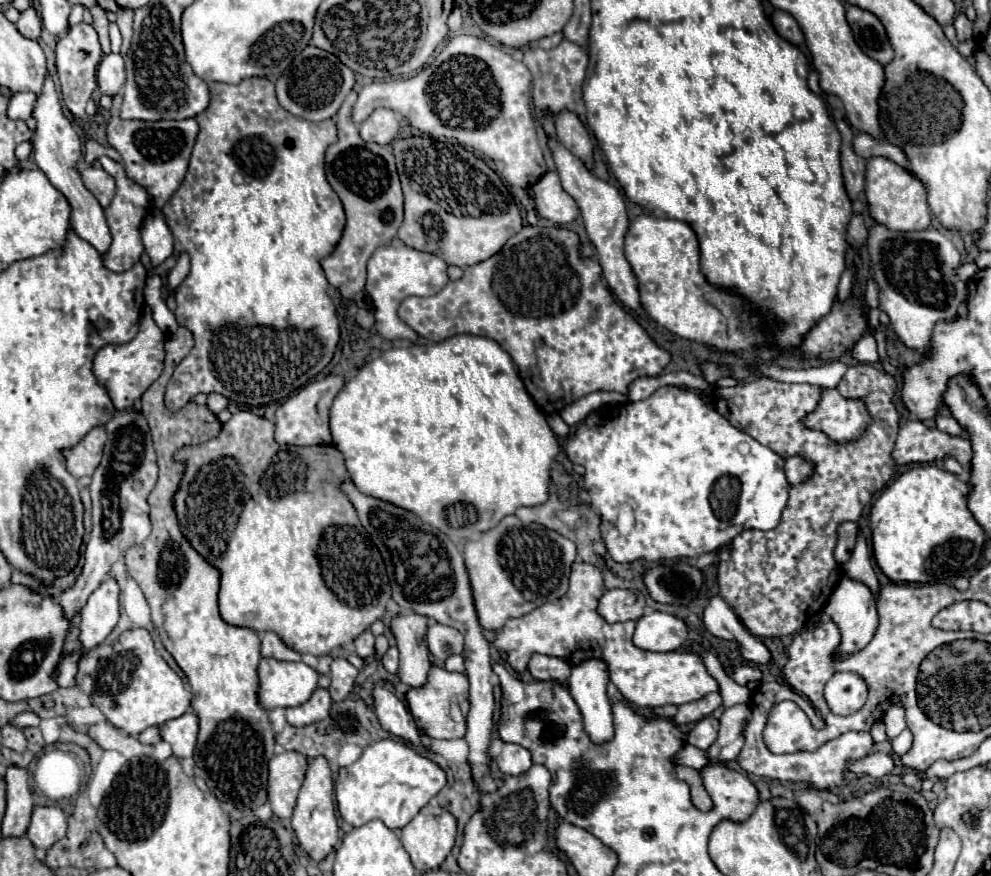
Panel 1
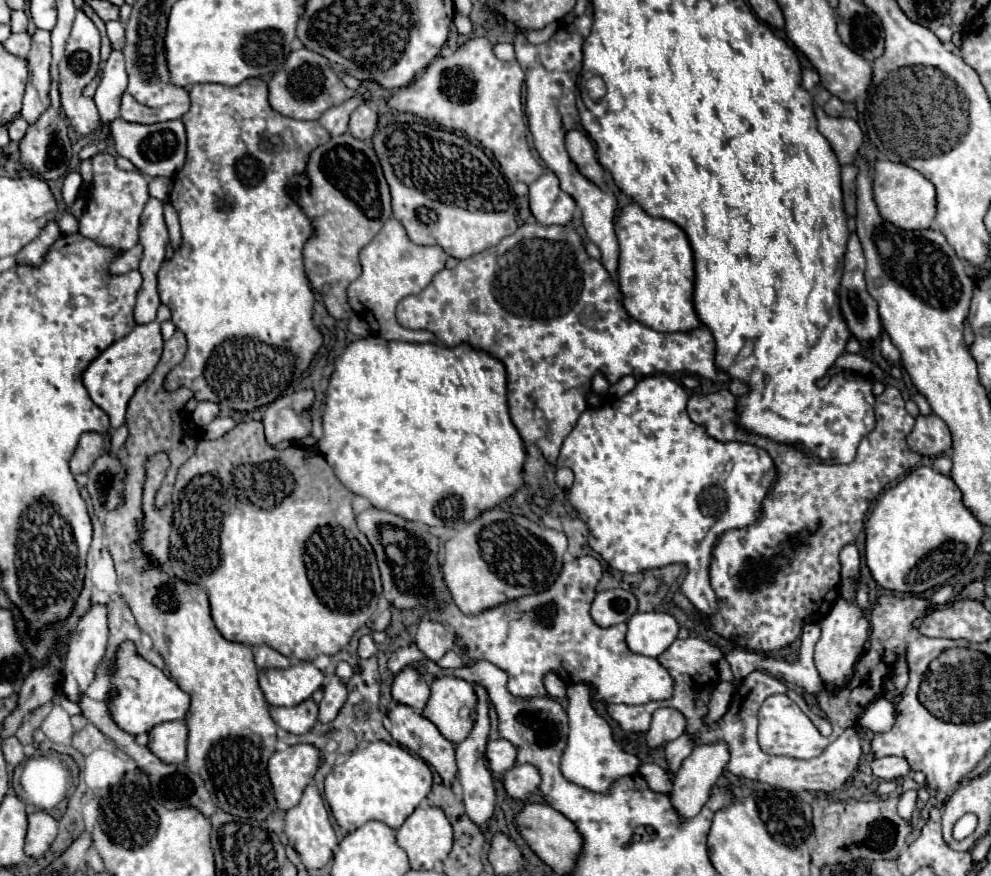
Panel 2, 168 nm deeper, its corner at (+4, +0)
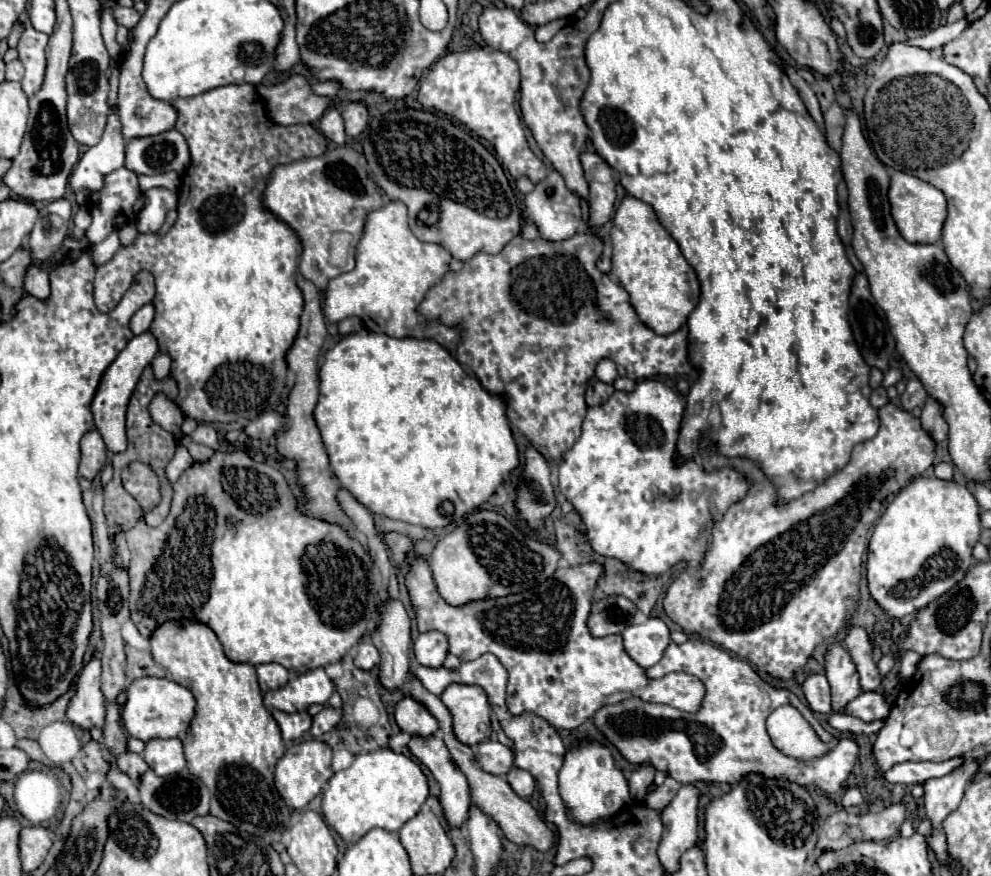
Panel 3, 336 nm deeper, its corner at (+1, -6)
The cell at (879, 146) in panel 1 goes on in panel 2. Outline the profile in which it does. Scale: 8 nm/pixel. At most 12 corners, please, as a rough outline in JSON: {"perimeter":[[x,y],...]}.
{"perimeter":[[815,104],[819,132],[841,166],[853,164],[863,132],[853,118],[829,118]]}

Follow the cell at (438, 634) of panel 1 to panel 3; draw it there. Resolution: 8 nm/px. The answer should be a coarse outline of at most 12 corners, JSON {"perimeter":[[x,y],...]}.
{"perimeter":[[424,632],[414,642],[420,664],[438,668],[448,654],[442,632]]}

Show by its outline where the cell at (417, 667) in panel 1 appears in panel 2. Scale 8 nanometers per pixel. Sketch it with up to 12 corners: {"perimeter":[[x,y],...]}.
{"perimeter":[[407,666],[395,676],[391,694],[397,704],[421,712],[429,684]]}

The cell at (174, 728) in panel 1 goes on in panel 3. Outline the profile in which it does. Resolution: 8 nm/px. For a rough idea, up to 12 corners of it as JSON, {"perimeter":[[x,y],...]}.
{"perimeter":[[152,738],[142,758],[158,776],[186,768],[180,738]]}

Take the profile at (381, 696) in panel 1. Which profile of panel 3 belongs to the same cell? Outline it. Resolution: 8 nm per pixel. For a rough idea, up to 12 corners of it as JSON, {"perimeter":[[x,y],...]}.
{"perimeter":[[412,736],[410,752],[440,784],[450,826],[468,818],[470,788],[438,736]]}

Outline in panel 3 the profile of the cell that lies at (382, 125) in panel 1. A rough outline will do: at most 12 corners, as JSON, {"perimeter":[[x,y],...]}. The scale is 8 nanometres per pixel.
{"perimeter":[[362,102],[340,104],[346,134],[358,138],[368,126]]}

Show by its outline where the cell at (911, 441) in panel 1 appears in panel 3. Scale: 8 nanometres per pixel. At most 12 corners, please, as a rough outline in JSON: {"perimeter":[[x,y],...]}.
{"perimeter":[[926,400],[920,422],[936,444],[948,438],[948,424],[936,400]]}

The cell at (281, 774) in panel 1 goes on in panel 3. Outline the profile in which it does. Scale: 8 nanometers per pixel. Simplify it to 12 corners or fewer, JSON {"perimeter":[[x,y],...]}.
{"perimeter":[[290,746],[274,784],[290,810],[302,810],[332,776],[332,748]]}

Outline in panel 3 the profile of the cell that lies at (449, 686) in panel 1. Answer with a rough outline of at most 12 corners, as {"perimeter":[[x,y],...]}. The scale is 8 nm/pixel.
{"perimeter":[[450,684],[440,700],[456,738],[474,746],[490,736],[480,686]]}

